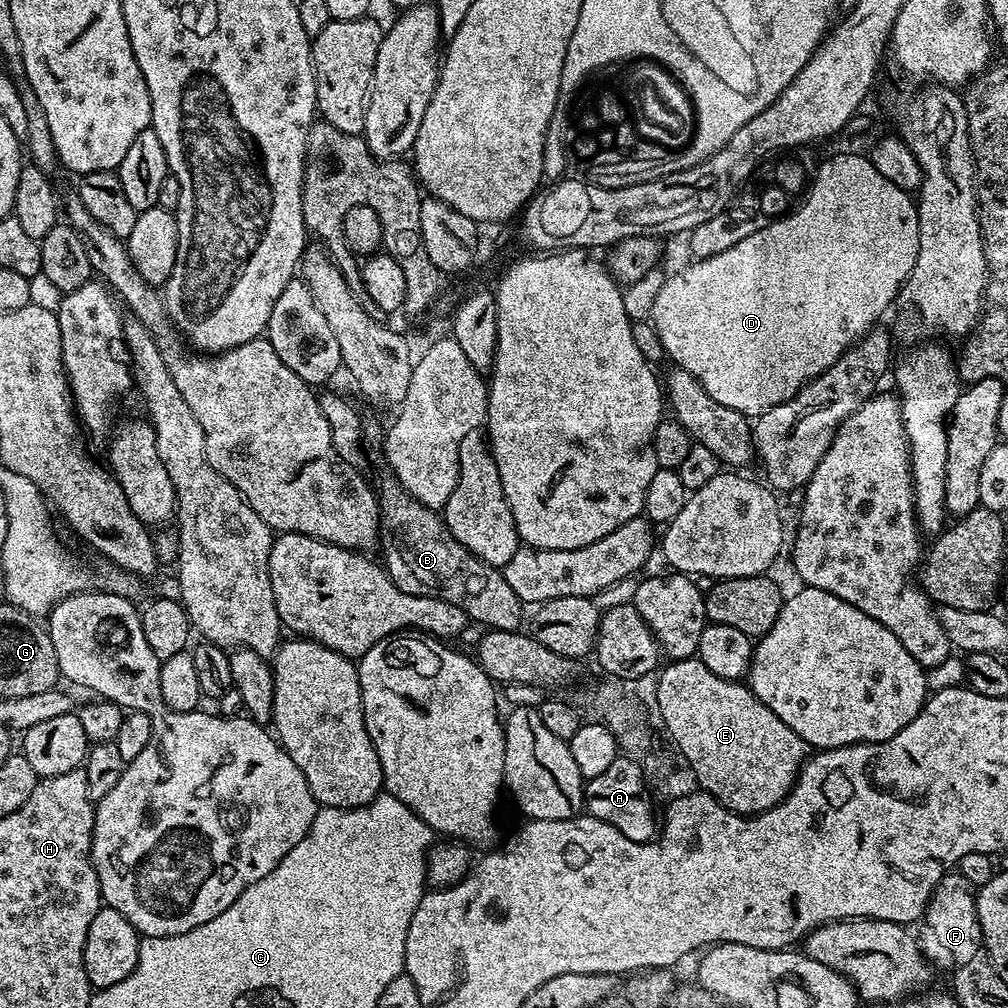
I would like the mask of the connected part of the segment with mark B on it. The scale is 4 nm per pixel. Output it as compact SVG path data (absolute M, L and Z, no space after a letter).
M384 470L377 480L374 480L374 491L380 502L380 535L382 537L382 548L384 544L383 567L388 577L402 590L411 596L433 596L435 600L450 602L450 606L458 606L467 614L469 621L485 624L483 627L498 632L514 632L521 627L520 611L522 605L520 600L510 590L510 582L506 582L503 571L486 562L482 562L450 530L444 525L443 515L435 508L422 506L422 502L415 500L398 482L398 478L391 471Z

